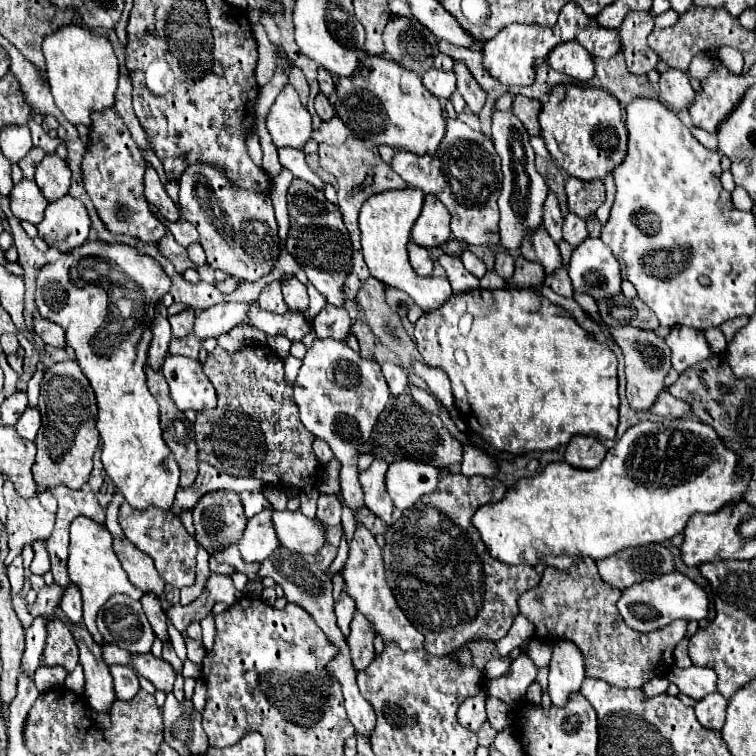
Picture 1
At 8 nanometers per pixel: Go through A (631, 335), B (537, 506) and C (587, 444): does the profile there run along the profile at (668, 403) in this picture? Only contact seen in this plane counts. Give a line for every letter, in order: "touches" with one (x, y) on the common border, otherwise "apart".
A: touches (655, 399)
B: touches (676, 418)
C: apart

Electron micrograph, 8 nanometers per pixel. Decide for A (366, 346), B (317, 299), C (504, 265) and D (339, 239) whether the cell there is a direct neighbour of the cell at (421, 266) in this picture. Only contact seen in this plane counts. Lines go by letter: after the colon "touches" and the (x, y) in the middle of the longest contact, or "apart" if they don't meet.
A: apart
B: apart
C: apart
D: apart

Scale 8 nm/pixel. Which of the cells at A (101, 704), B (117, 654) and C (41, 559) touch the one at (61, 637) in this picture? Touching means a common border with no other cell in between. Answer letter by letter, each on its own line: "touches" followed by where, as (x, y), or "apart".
A: touches (74, 640)
B: apart
C: apart

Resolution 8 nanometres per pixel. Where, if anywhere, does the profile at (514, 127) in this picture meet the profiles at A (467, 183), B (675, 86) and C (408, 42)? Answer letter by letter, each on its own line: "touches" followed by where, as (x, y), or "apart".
A: touches (499, 188)
B: apart
C: apart

